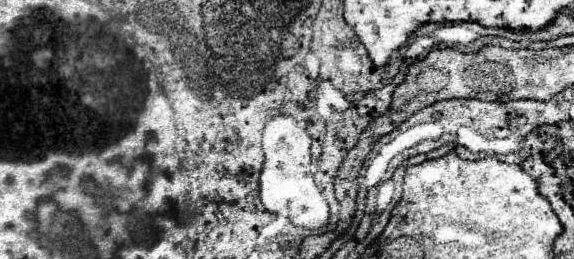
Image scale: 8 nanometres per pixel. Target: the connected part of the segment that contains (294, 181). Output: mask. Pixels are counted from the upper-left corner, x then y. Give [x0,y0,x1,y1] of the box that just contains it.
[259,116,329,228]

